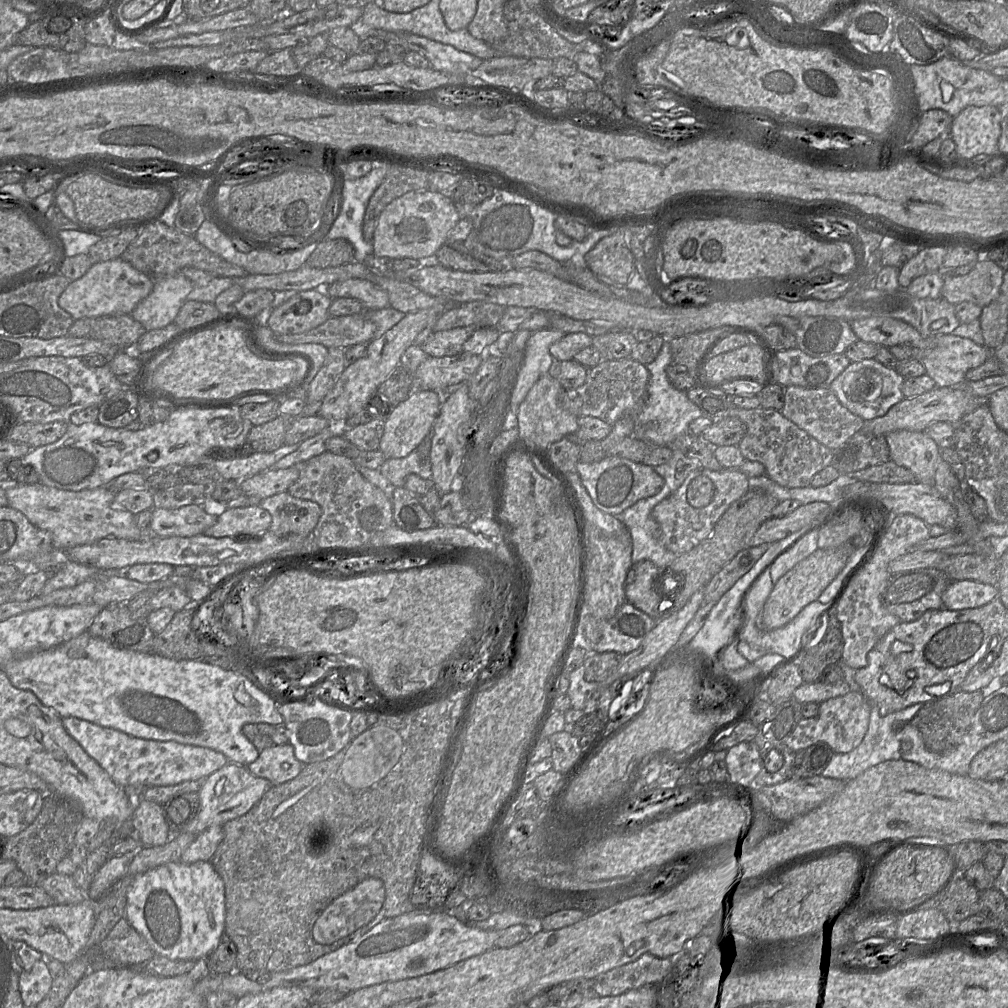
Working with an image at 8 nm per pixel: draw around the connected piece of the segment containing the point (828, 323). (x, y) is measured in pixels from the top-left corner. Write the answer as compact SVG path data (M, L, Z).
M779 316L775 323L792 332L797 347L813 357L844 353L858 340L850 322L837 317Z

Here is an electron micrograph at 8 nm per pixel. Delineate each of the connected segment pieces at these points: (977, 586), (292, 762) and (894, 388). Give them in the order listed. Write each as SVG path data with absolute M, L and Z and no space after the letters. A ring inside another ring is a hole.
M972 580L951 582L942 594L947 610L964 610L982 607L999 597L998 587Z
M288 743L265 748L247 768L253 775L267 779L271 785L279 785L295 778L305 765L295 757L294 749Z
M873 358L851 362L833 380L829 388L845 408L868 421L885 415L893 405L904 398L903 381L904 378L895 369L887 368Z

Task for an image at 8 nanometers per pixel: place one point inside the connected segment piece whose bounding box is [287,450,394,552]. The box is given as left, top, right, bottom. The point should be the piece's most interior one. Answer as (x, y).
(353, 509)

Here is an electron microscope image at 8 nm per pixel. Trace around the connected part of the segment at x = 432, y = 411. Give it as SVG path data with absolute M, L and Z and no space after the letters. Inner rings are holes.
M429 389L415 390L405 401L396 405L384 421L384 433L379 450L386 459L404 458L416 450L430 433L440 411L440 395Z

